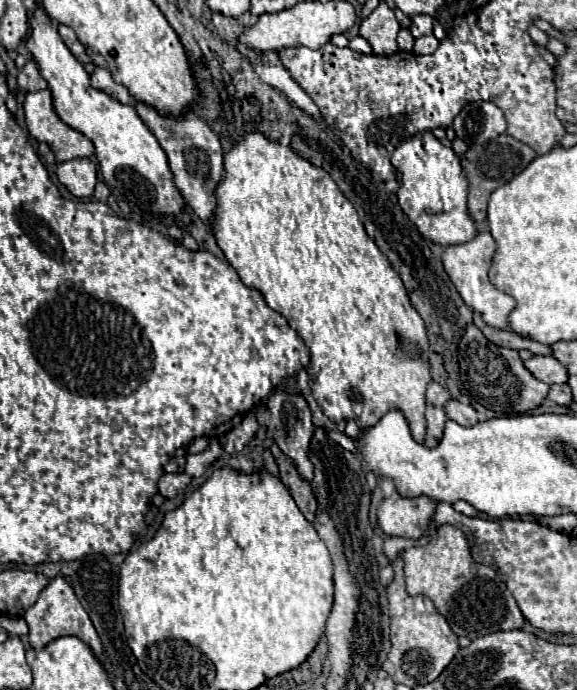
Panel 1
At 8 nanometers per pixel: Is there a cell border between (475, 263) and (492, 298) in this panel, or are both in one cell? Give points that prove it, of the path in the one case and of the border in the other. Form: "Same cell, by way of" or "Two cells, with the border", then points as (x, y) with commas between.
Same cell, by way of (485, 283)

